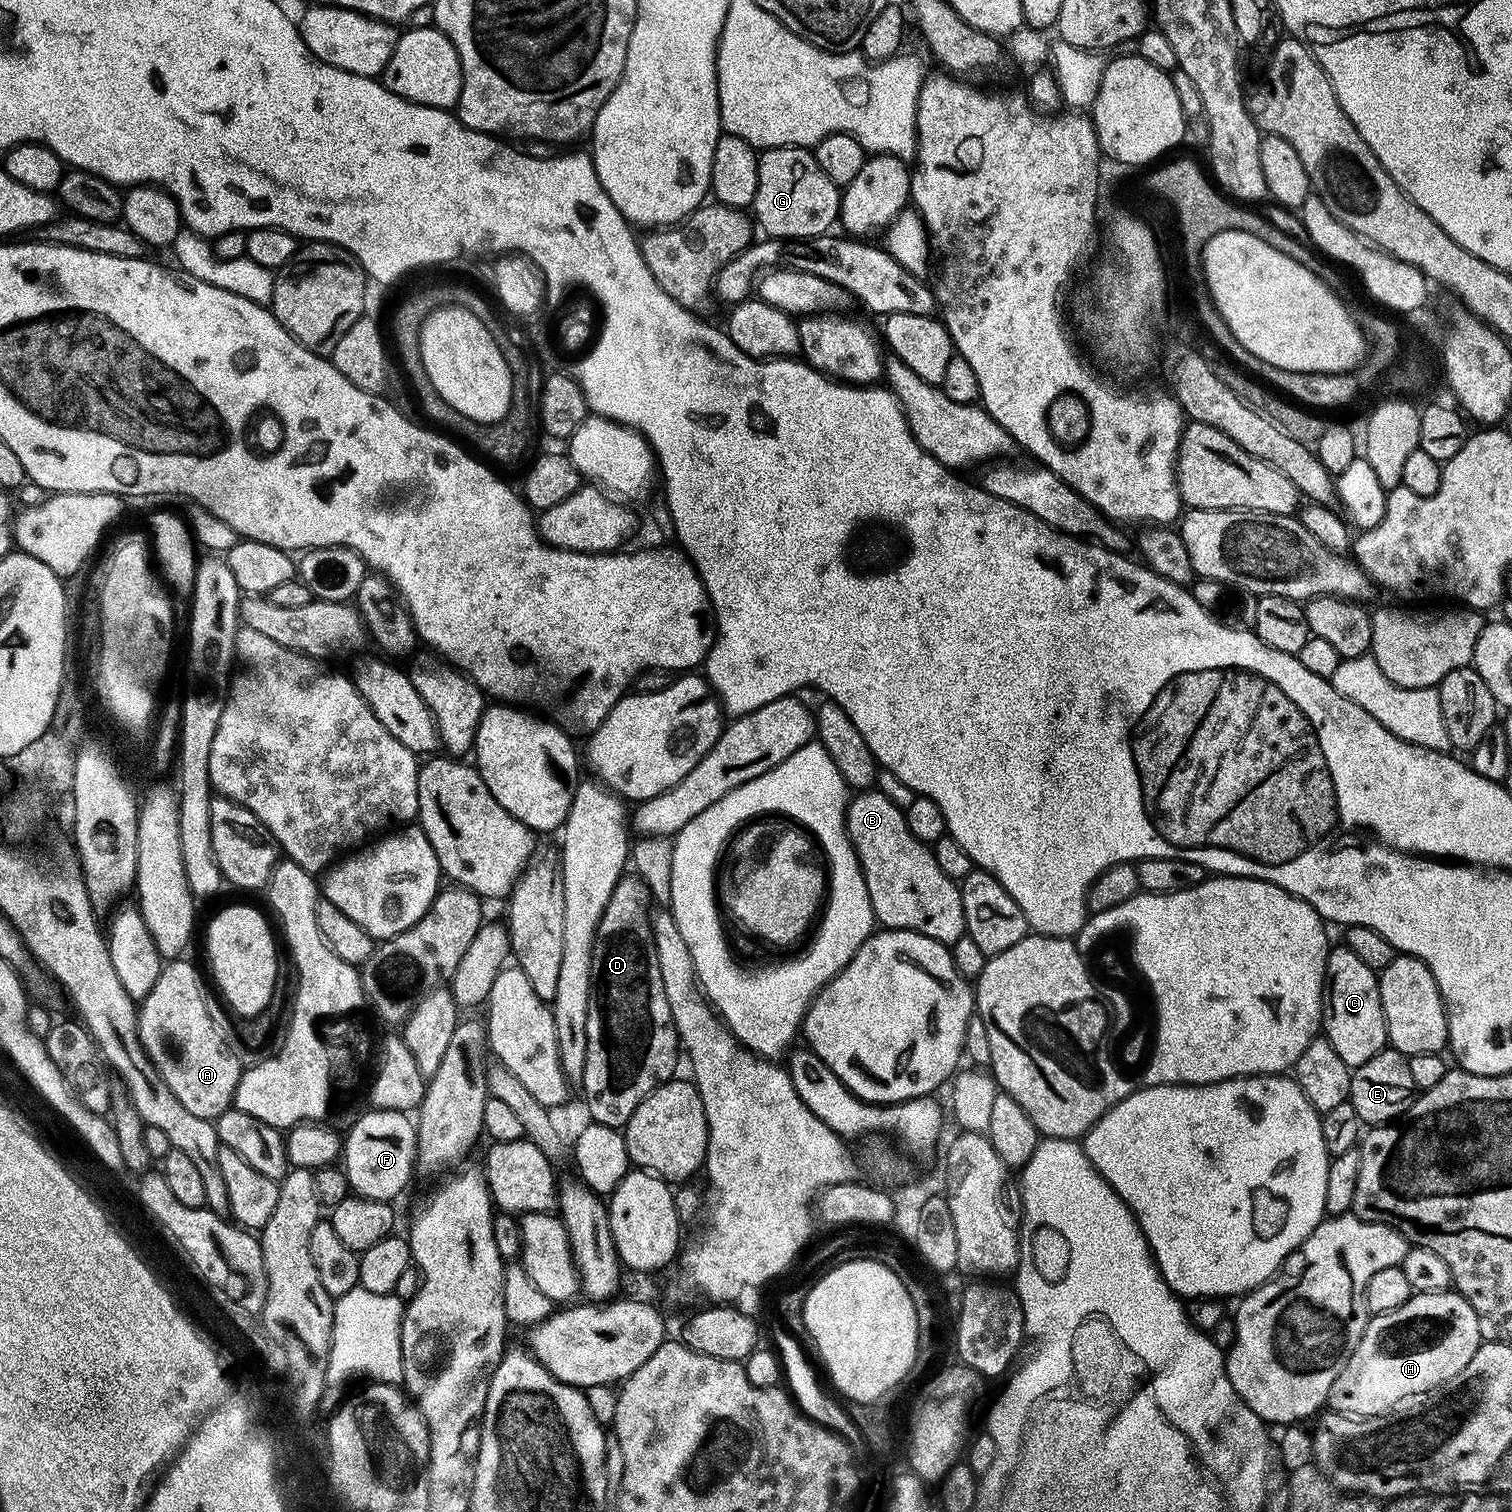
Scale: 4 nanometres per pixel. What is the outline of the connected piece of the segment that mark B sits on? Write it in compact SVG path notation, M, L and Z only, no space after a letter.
M864 790L849 799L846 823L864 871L873 917L885 929L904 928L949 946L965 935L959 883L942 874L931 847L911 832L900 807L879 790Z

